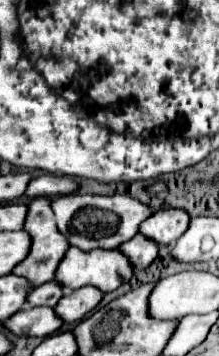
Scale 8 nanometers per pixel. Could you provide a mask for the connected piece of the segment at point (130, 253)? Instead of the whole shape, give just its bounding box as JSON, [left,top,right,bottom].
[119,233,159,271]

